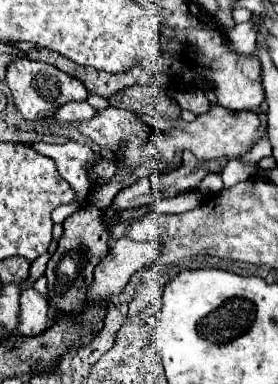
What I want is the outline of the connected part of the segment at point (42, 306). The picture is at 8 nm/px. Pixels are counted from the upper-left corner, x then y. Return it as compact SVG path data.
M28 286L20 294L20 334L38 336L46 330L48 302L36 288Z

